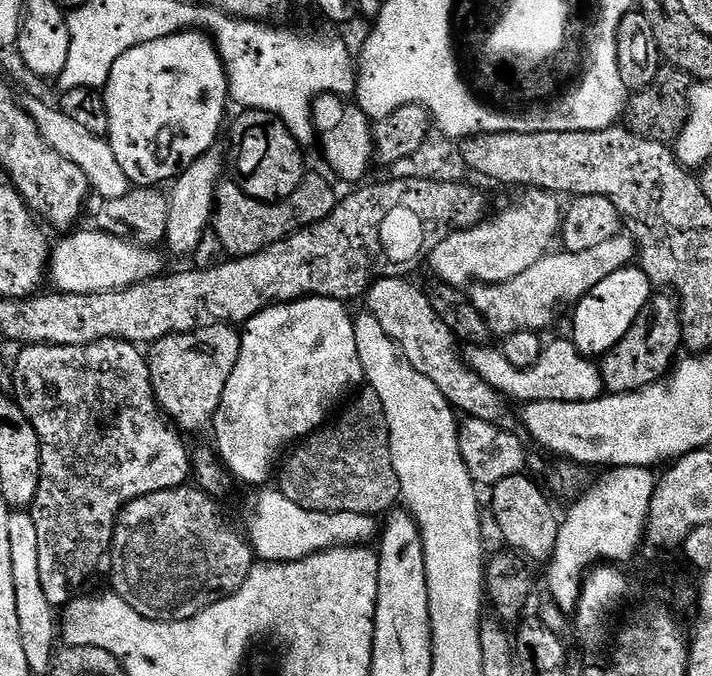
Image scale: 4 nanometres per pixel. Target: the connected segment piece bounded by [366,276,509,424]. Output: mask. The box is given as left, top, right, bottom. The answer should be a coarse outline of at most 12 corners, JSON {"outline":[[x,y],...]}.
{"outline":[[377,279],[367,311],[457,413],[504,422],[509,401],[456,349],[431,295]]}

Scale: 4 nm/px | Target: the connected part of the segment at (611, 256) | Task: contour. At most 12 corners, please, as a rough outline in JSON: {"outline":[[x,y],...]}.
{"outline":[[627,234],[471,285],[493,337],[543,333],[637,256]]}

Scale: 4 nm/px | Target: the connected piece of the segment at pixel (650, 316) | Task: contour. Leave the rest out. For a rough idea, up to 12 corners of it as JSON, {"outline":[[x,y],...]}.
{"outline":[[653,295],[599,361],[612,394],[663,381],[684,331],[679,303]]}

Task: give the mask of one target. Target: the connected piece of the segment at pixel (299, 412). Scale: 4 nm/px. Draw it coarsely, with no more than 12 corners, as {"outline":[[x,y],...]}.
{"outline":[[325,296],[243,325],[214,417],[224,467],[264,484],[365,383]]}

